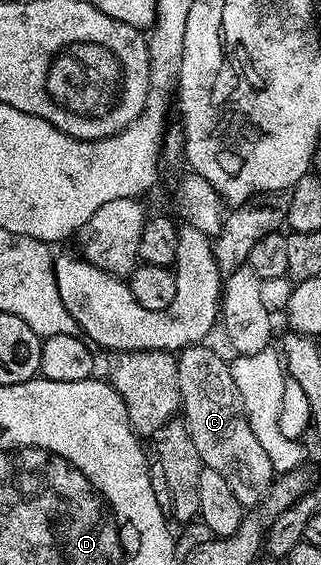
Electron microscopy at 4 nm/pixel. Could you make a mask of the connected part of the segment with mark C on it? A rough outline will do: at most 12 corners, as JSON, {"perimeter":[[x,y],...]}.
{"perimeter":[[208,343],[179,350],[182,420],[240,505],[274,470],[234,375]]}

